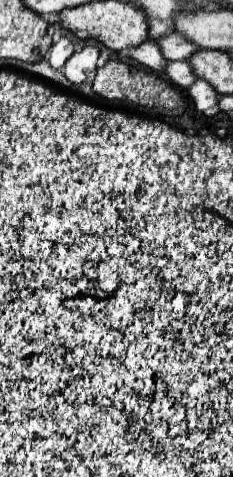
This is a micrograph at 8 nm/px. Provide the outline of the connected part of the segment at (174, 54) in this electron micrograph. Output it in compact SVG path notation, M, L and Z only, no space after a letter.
M177 33L161 37L161 39L157 39L157 43L159 43L165 59L169 59L169 61L189 59L199 49L199 47L195 47L195 43L187 43L187 39L183 39Z

